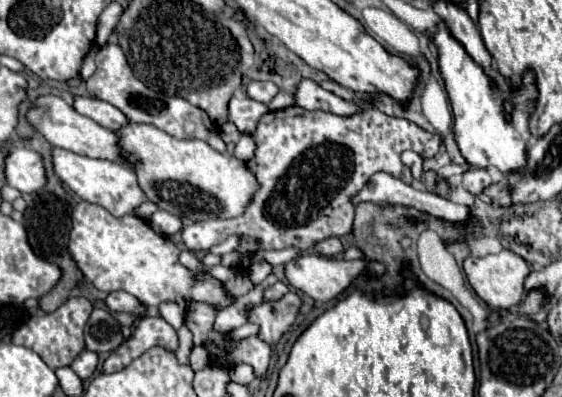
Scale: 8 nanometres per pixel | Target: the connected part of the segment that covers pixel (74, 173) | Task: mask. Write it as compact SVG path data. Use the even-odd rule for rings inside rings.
M54 149L54 173L66 183L80 199L102 205L106 211L110 211L114 217L122 215L132 215L144 201L146 195L142 195L142 187L138 187L138 179L132 169L122 167L112 161L102 161L102 159L90 159L84 155L76 155L72 151L64 149Z

